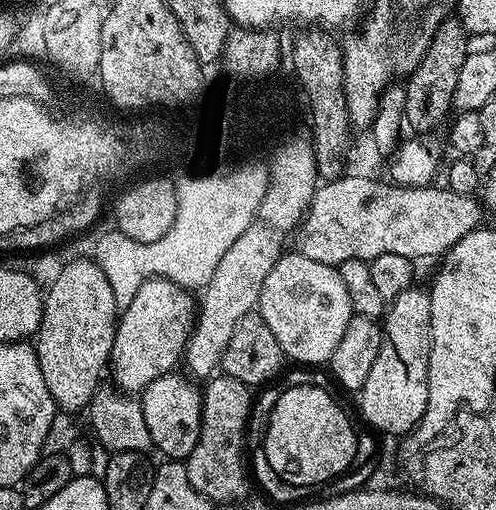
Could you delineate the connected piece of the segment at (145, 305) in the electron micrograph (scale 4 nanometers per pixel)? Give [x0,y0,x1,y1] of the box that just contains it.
[109,279,197,393]

